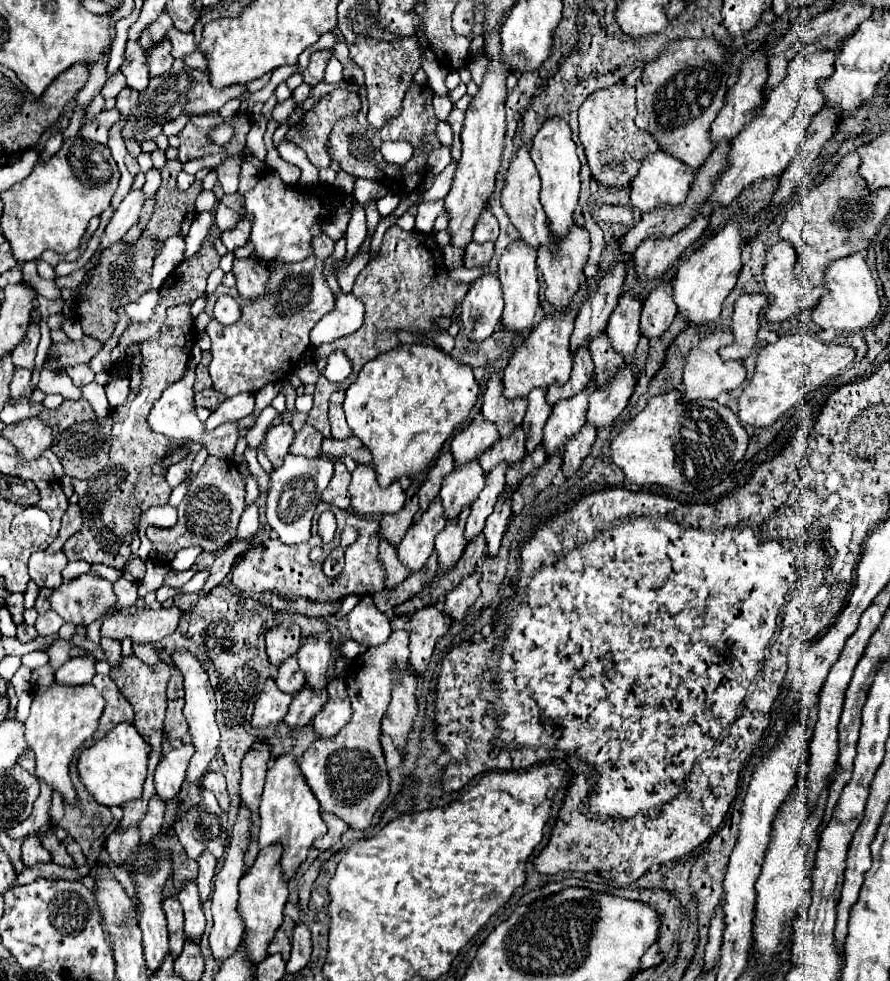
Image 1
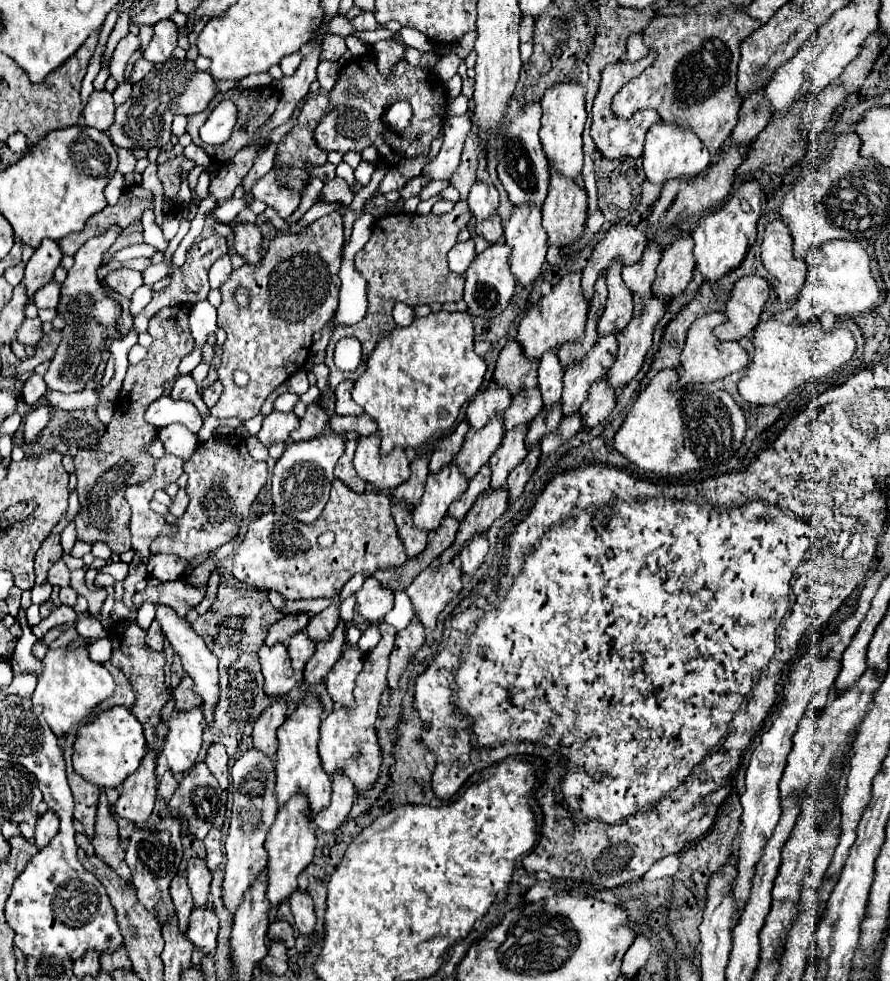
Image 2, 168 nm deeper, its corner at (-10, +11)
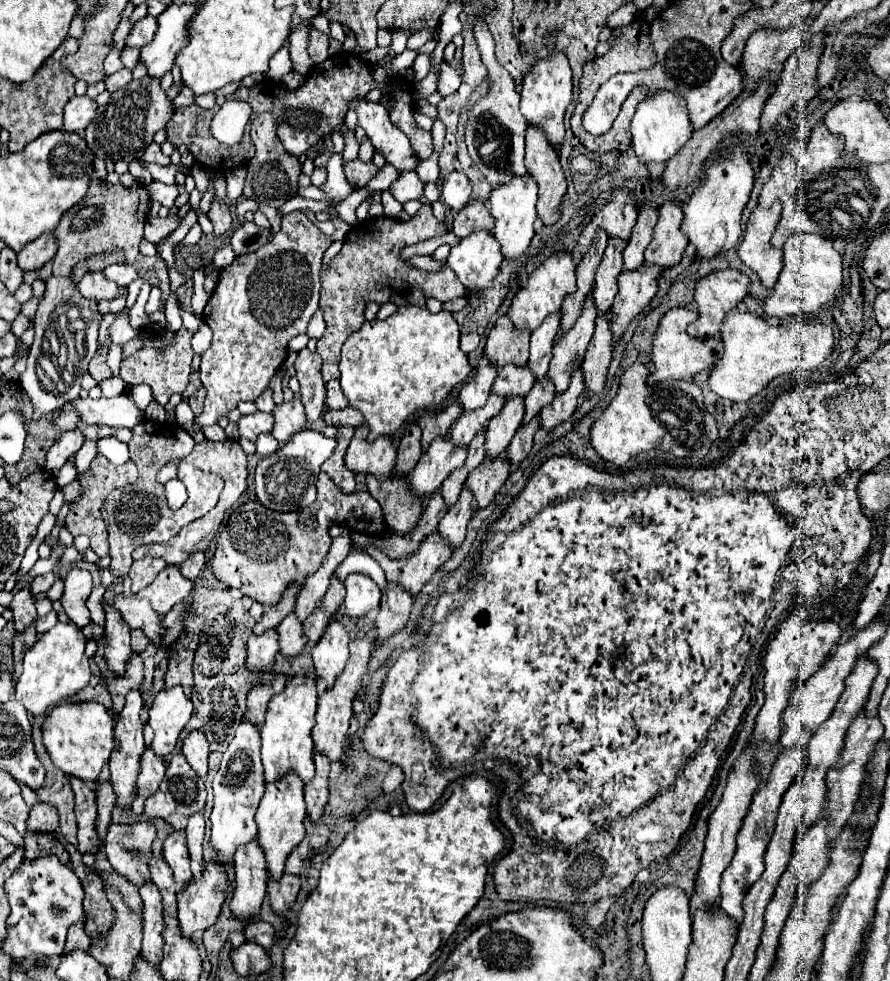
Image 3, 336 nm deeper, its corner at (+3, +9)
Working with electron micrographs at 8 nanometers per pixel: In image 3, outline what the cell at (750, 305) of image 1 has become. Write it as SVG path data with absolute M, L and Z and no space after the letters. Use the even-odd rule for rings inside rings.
M736 269L714 271L712 275L700 277L694 289L698 319L688 325L688 335L718 335L724 315L748 295L748 283L750 279Z

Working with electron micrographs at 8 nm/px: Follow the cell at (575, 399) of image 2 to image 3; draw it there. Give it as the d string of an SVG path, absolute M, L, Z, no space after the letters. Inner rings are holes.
M592 293L586 297L580 317L572 325L570 331L564 333L564 337L554 345L554 357L550 361L550 371L548 377L552 377L556 385L556 393L566 391L568 381L572 377L572 369L584 359L586 347L592 339L594 333L594 319L598 311L592 299Z

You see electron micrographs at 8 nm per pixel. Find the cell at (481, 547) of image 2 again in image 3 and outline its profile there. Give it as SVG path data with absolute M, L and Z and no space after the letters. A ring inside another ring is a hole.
M462 487L462 493L460 493L460 499L456 501L456 505L452 505L448 509L448 513L442 517L440 525L438 525L438 531L444 539L450 541L452 547L458 547L462 545L464 541L464 535L466 535L466 525L472 517L472 493L468 491L468 487Z

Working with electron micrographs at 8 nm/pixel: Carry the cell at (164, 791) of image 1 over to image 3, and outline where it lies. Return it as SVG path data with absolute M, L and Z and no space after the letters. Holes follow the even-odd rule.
M182 687L162 689L156 695L148 719L148 725L154 731L152 749L156 755L166 757L174 749L180 731L190 721L190 715L192 715L192 701L184 695Z

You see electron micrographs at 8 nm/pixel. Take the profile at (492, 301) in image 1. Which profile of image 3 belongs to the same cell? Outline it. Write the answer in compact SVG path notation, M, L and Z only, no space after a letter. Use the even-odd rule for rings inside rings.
M474 231L472 235L452 245L446 265L456 271L466 291L478 289L478 293L482 293L498 275L502 259L504 257L500 257L500 245L496 239L492 239L492 233Z

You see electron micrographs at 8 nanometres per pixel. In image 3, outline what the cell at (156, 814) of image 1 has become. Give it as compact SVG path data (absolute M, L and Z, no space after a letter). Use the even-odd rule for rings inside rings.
M150 747L144 749L144 755L140 757L140 775L138 775L138 797L132 801L132 811L136 815L142 815L144 799L148 799L160 785L164 777L166 765L164 759L160 759Z

